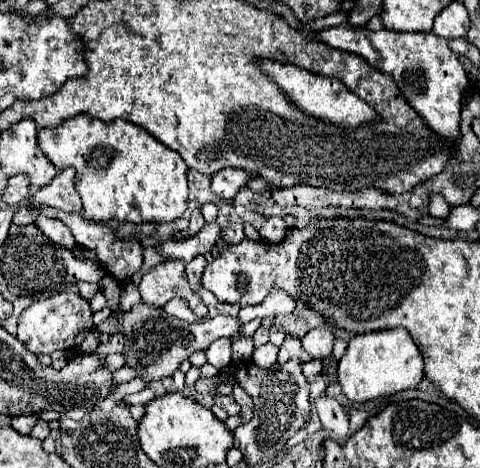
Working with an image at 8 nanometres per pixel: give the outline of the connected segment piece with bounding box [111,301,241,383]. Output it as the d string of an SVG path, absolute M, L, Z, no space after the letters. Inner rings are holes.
M137 303L129 311L119 311L119 307L111 309L117 323L121 325L121 335L125 337L125 367L131 367L137 371L137 377L151 383L151 381L161 381L165 377L171 377L185 359L189 359L195 351L205 351L215 339L221 337L231 337L235 335L241 325L237 317L229 315L217 315L213 319L203 319L197 323L189 323L177 317L167 315L161 307L147 305L147 303Z

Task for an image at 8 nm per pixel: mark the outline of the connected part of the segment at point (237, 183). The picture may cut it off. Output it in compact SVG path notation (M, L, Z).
M223 169L219 173L215 173L211 177L211 189L223 197L223 199L233 199L239 189L247 187L247 183L253 179L255 175L247 175L247 171L239 171L239 169Z

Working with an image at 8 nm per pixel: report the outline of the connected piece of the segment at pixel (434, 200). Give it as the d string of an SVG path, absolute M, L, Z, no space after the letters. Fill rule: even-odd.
M431 195L429 213L431 213L431 217L447 217L449 215L449 203L441 195Z

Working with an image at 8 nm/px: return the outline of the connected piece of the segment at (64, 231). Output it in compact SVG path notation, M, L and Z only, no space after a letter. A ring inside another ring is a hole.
M39 215L35 219L35 225L39 227L39 231L43 231L43 235L47 235L47 239L51 239L51 243L55 243L57 247L67 247L73 249L75 247L75 239L69 231L67 225L63 225L59 219L49 219Z

